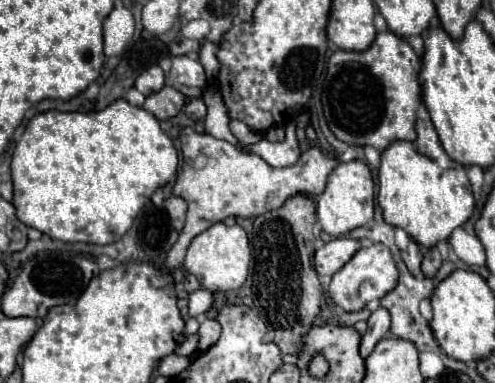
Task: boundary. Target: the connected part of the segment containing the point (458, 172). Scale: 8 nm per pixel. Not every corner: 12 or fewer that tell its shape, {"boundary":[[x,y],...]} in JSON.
{"boundary":[[434,125],[382,151],[386,223],[432,247],[468,221],[466,167]]}

